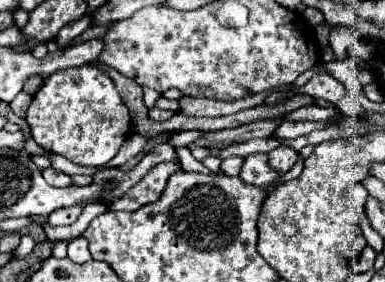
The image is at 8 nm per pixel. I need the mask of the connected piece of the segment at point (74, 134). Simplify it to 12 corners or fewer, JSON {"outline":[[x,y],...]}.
{"outline":[[95,65],[49,75],[25,119],[37,145],[87,167],[131,135]]}

